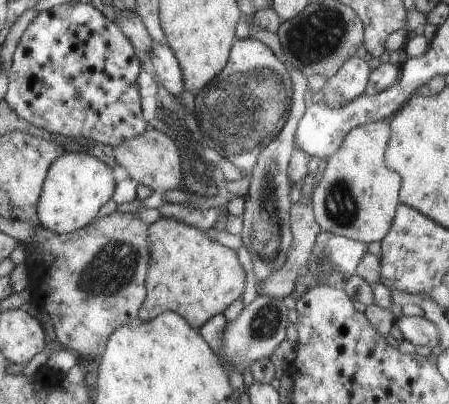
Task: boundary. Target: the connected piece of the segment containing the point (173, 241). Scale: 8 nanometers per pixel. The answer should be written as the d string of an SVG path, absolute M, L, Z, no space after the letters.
M161 217L159 221L149 225L150 261L147 279L148 297L144 308L140 311L140 320L151 321L163 313L174 312L183 317L193 330L199 330L243 293L245 273L237 255L231 249L217 243L205 233L205 229L197 229L184 222L169 217Z

